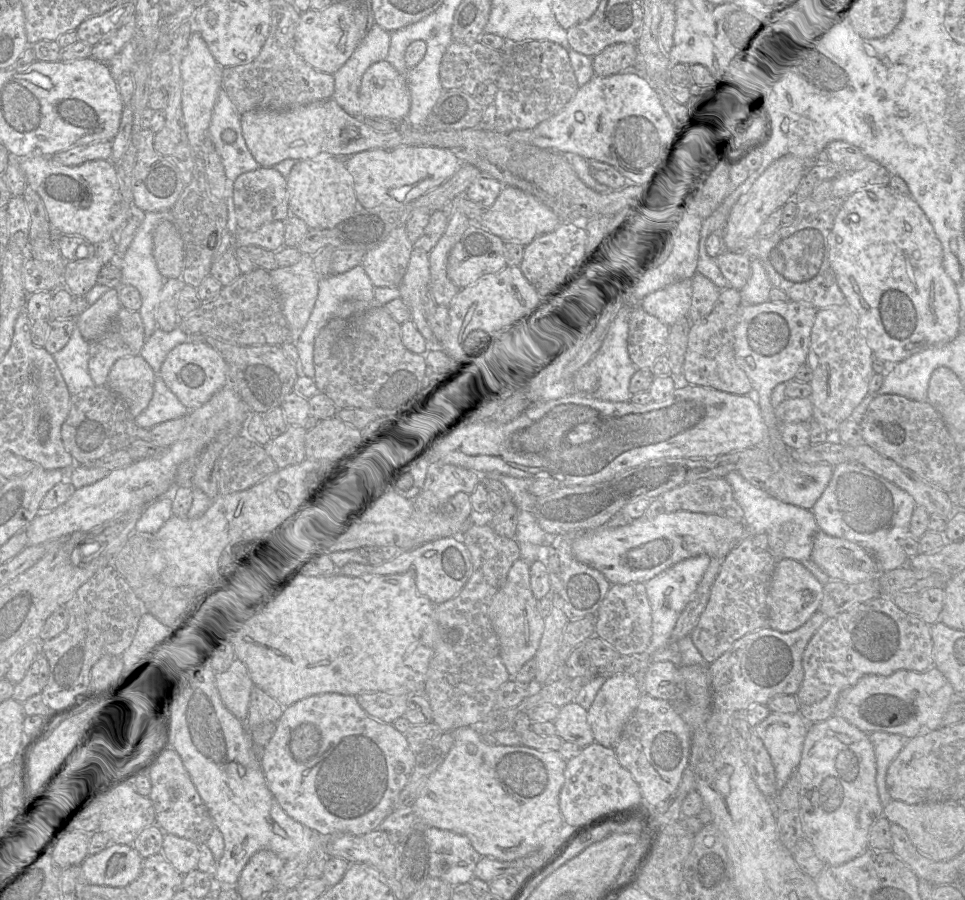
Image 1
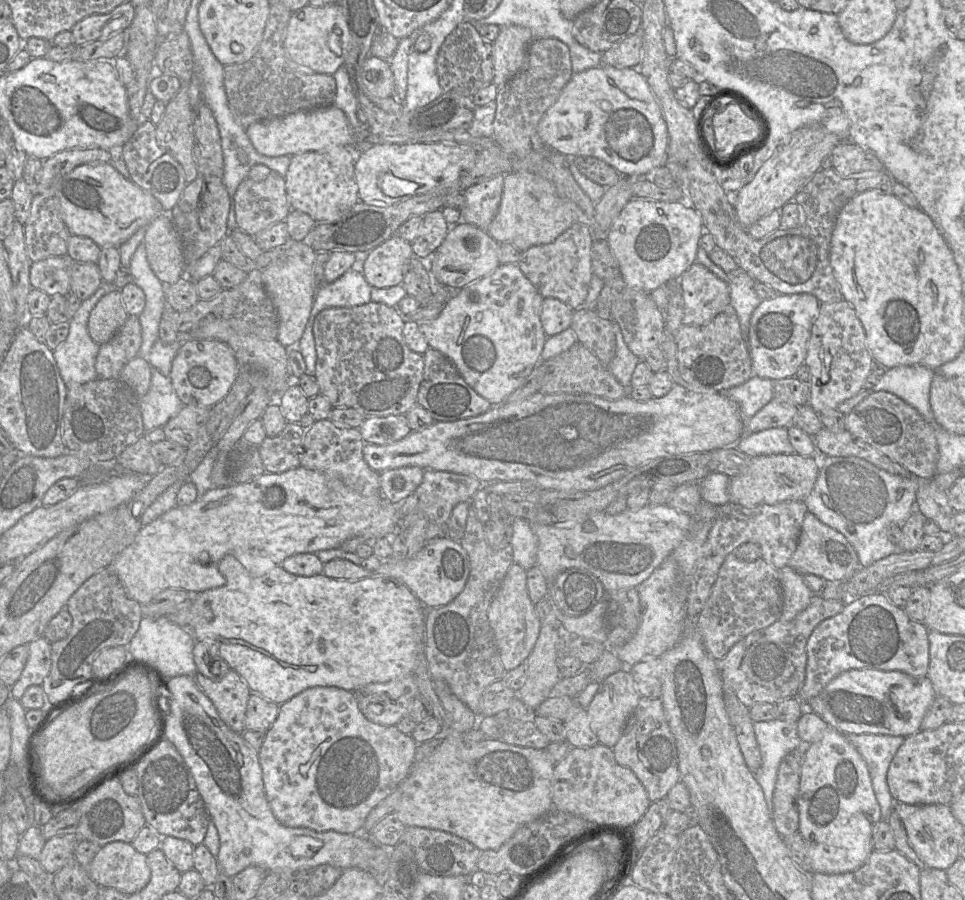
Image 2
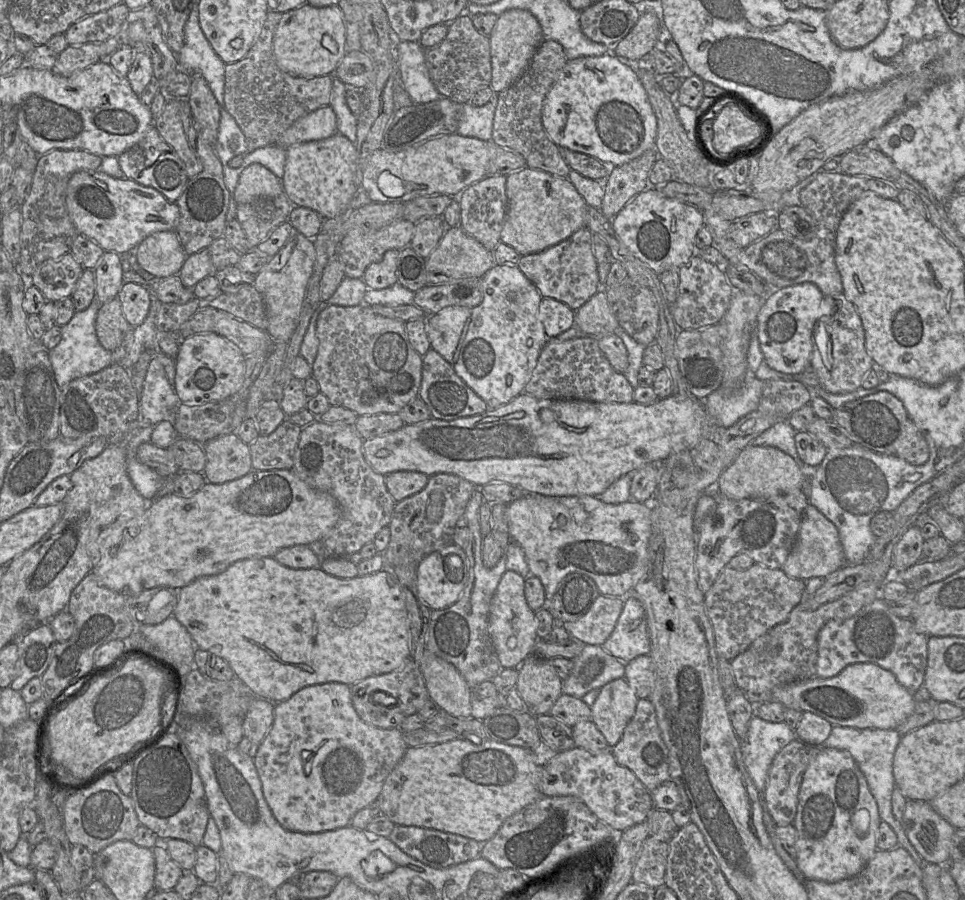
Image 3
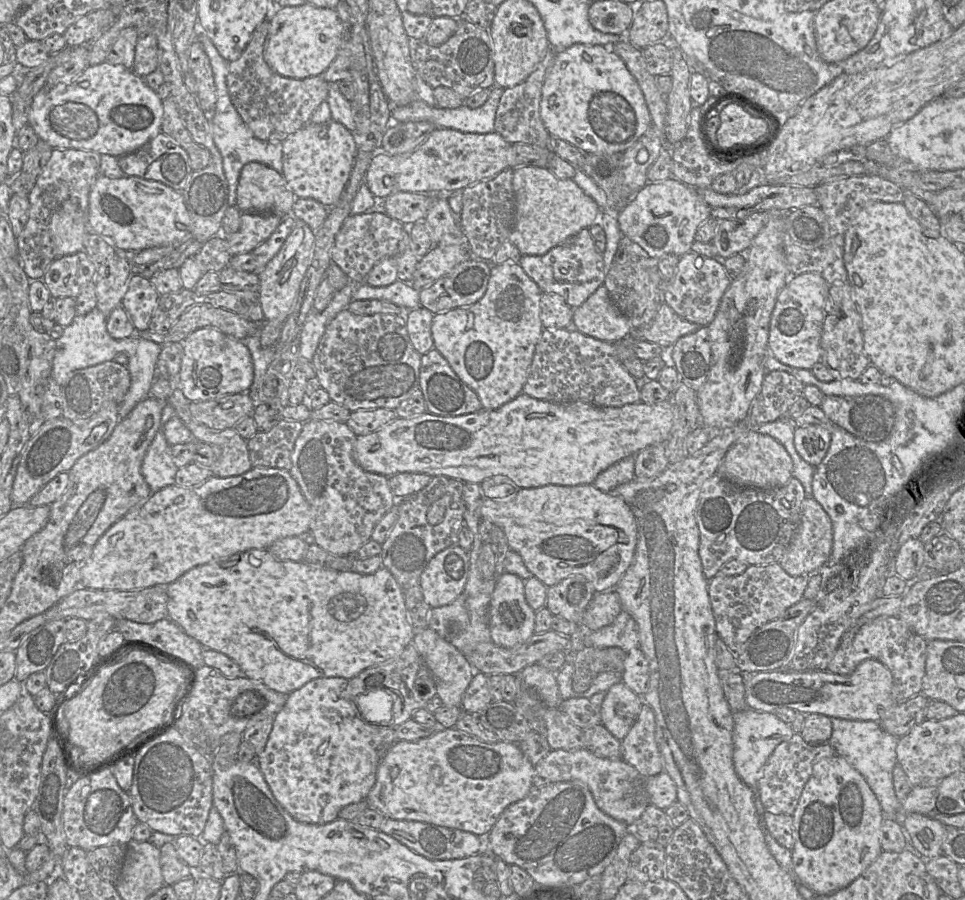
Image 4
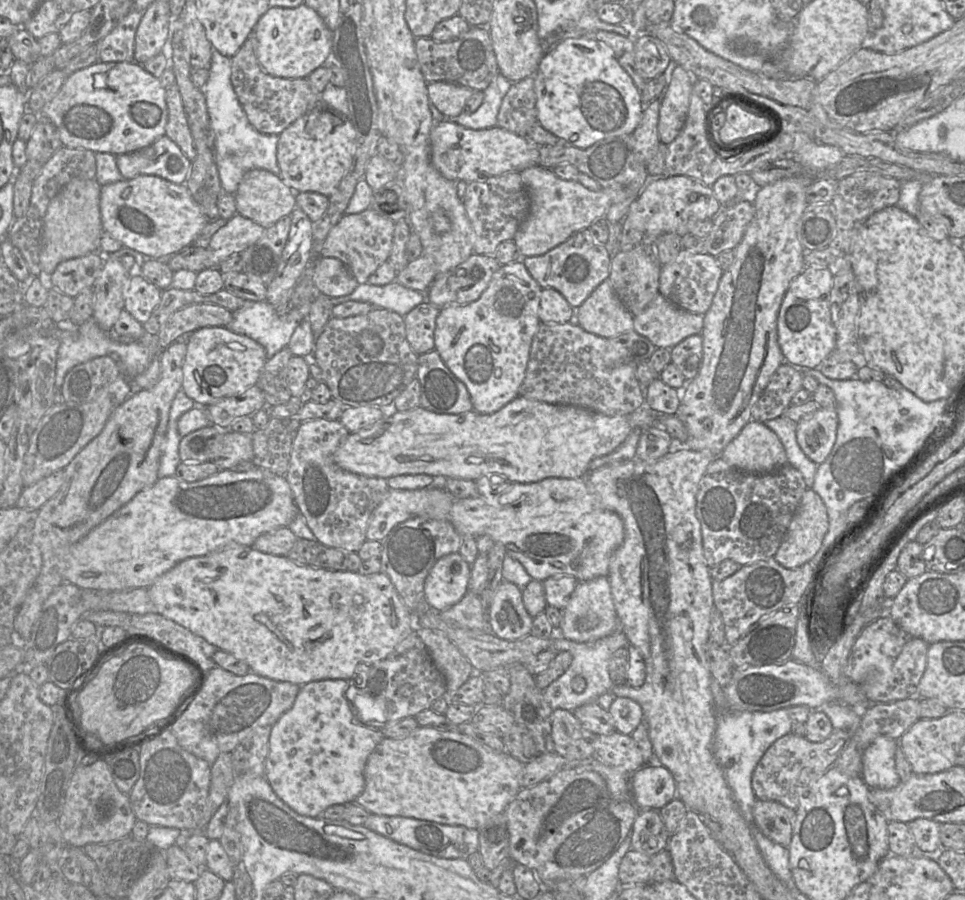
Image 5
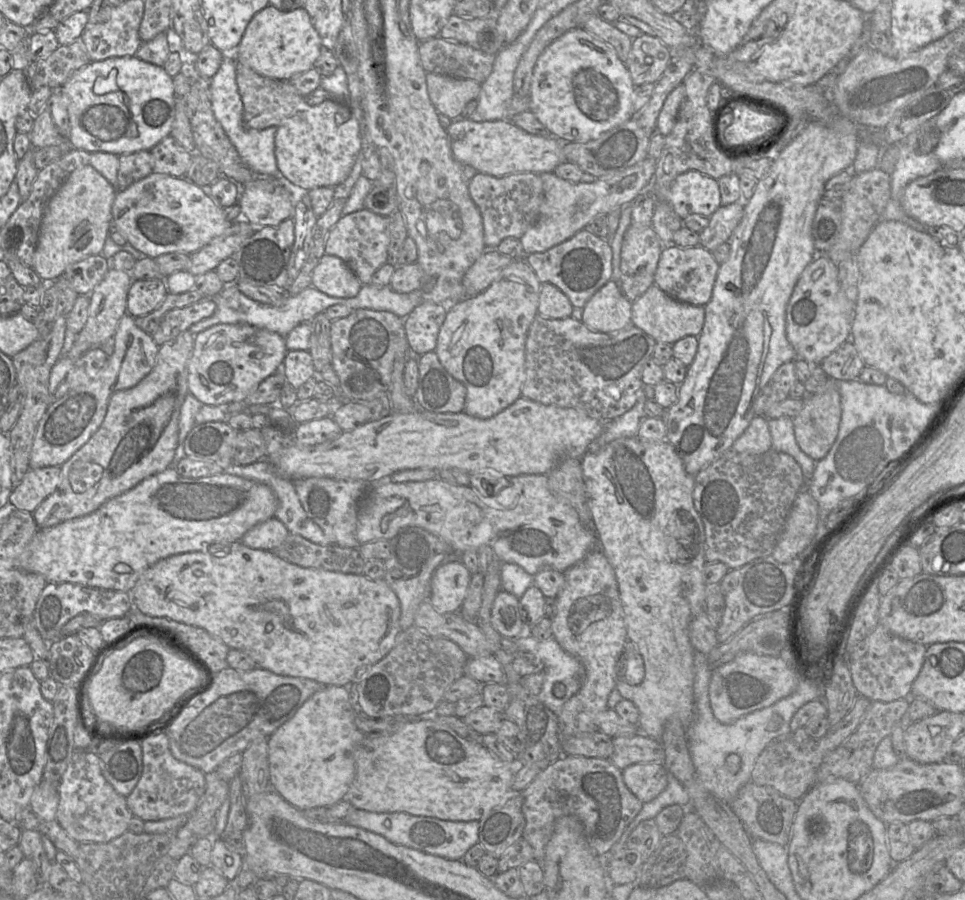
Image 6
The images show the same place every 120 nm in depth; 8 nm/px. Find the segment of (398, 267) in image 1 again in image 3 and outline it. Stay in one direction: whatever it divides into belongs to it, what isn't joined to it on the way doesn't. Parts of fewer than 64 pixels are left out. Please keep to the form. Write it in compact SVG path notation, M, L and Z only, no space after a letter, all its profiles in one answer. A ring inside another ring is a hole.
M391 249L384 253L379 262L370 264L362 277L369 289L384 289L398 282L397 267L400 250Z

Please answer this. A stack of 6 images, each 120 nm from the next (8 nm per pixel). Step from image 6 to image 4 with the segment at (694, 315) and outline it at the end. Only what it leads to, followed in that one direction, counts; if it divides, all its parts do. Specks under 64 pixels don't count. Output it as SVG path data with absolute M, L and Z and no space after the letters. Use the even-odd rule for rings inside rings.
M663 302L649 325L633 331L637 331L642 339L657 343L665 350L669 350L680 337L693 333L699 328L699 325L683 319Z

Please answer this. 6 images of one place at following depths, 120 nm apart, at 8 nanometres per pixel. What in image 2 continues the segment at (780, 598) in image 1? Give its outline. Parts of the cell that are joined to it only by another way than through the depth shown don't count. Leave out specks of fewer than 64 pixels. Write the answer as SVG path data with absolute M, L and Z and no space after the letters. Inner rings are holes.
M786 565L779 570L781 576L783 605L779 620L791 621L807 608L813 593L807 587L803 575Z

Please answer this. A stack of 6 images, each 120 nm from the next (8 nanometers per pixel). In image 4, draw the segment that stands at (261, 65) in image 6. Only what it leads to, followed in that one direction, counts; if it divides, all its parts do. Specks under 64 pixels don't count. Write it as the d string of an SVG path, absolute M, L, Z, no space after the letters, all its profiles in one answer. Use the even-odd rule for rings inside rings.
M306 2L272 11L269 23L264 60L283 77L305 79L322 75L338 54L341 21L335 9L319 8Z

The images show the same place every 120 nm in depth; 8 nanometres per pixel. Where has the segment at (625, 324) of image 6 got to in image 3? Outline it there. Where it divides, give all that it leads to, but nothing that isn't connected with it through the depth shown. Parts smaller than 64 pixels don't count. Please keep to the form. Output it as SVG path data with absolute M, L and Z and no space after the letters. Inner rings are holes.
M599 289L575 312L575 326L582 335L600 337L620 327L608 303L605 289Z

